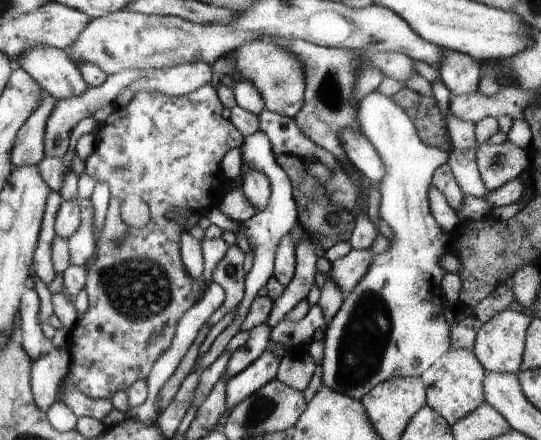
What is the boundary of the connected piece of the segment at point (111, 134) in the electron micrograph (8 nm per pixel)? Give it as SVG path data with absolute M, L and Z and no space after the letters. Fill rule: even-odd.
M202 83L196 91L180 97L170 97L160 91L138 91L128 105L114 107L112 117L98 127L94 153L84 163L86 173L92 179L110 185L110 203L104 225L96 235L94 261L86 265L84 293L88 293L90 307L76 321L76 327L70 329L66 343L70 365L64 377L66 385L74 385L90 399L112 399L118 389L128 389L136 379L146 379L152 363L172 343L174 329L182 313L198 303L206 293L208 283L202 277L194 279L182 265L178 243L182 229L164 215L172 209L192 209L202 213L220 205L228 183L220 161L228 151L240 149L244 143L244 135L230 119L220 115L222 111L224 105L210 83ZM128 195L144 199L150 207L150 219L140 229L126 225L120 217L120 205Z

